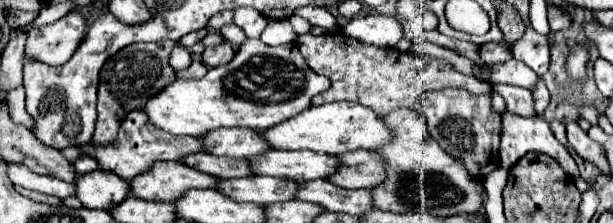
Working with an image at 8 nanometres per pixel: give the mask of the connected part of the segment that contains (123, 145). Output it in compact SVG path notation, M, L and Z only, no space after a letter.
M134 111L134 113L126 115L126 119L122 121L118 137L112 145L98 147L94 143L86 143L80 147L80 151L84 155L94 157L102 169L118 173L120 177L132 179L136 175L150 171L156 161L182 161L190 153L204 153L206 149L198 137L174 137L174 135L170 137L170 133L166 133L164 129L154 127L144 111Z

